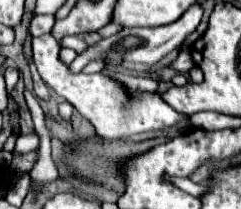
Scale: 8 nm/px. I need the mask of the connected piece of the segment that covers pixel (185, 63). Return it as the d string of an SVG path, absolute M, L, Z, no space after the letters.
M190 51L180 53L180 55L178 55L178 59L172 63L172 67L174 67L176 71L180 71L180 73L188 73L188 71L194 67L192 57L190 57Z

